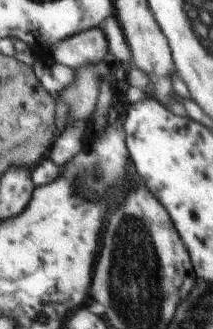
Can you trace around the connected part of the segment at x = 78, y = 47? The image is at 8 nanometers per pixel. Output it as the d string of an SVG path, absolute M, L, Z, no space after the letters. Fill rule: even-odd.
M94 27L68 38L53 46L54 61L75 68L110 59L108 43L101 27Z

